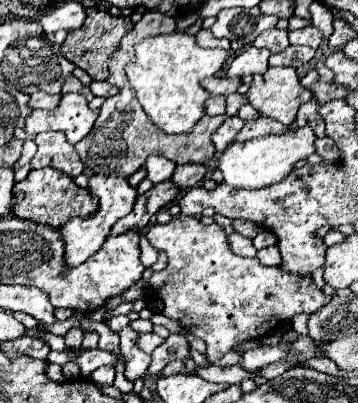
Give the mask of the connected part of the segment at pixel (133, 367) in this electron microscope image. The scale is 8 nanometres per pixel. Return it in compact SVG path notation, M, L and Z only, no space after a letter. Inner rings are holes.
M125 327L119 331L121 337L121 353L125 357L125 377L129 381L137 381L147 373L147 367L151 363L151 355L137 349L135 339L139 337L131 327Z

